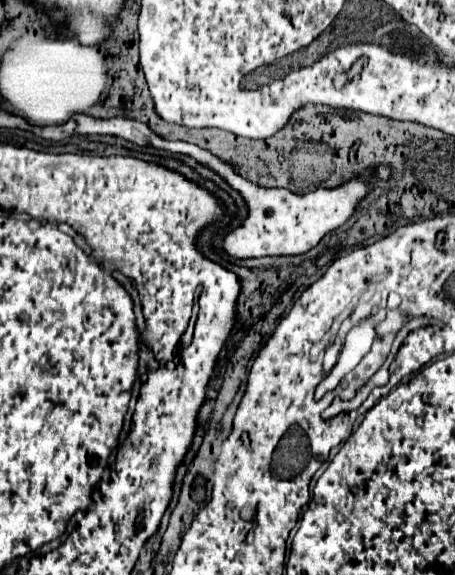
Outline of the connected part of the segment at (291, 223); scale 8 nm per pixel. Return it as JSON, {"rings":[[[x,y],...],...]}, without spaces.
{"rings":[[[74,114],[68,122],[62,124],[62,138],[66,138],[64,132],[80,132],[80,134],[112,134],[124,140],[132,140],[138,146],[154,146],[160,150],[168,150],[172,154],[190,154],[200,164],[206,164],[208,168],[216,170],[234,190],[238,190],[246,204],[250,206],[248,220],[226,234],[222,248],[234,256],[234,258],[260,258],[260,256],[280,256],[280,254],[306,254],[312,250],[326,234],[334,232],[336,228],[344,226],[352,214],[358,210],[362,200],[382,182],[390,182],[392,178],[392,166],[390,164],[378,164],[372,168],[366,168],[362,174],[346,180],[344,184],[336,188],[316,188],[308,194],[294,194],[290,190],[282,188],[264,188],[244,176],[240,176],[238,168],[234,164],[228,164],[226,160],[220,160],[212,152],[206,152],[204,148],[184,142],[184,140],[166,140],[152,132],[144,122],[130,118],[130,116],[112,116],[112,118],[94,118],[88,114]]]}

